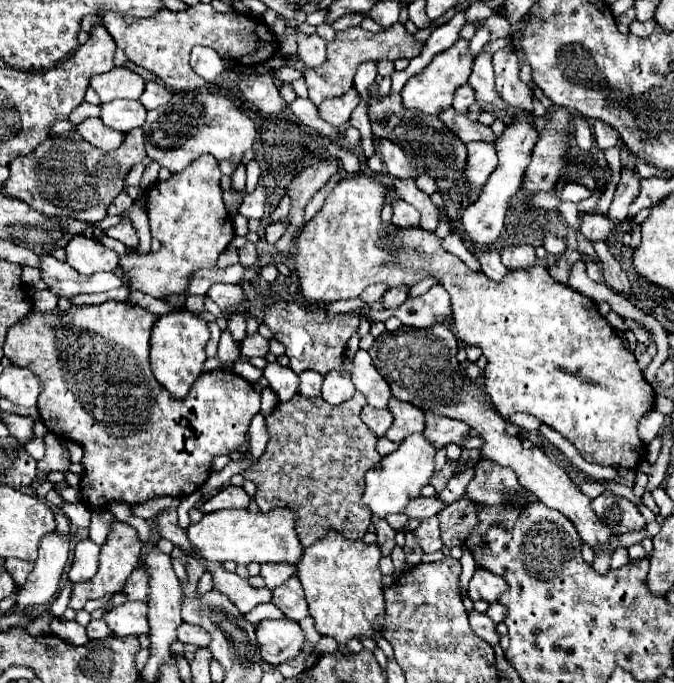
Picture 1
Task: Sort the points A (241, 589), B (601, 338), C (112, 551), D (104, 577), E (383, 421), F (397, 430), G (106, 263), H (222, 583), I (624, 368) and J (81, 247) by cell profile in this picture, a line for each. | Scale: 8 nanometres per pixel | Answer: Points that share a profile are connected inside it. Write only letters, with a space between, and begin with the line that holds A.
A H
B I
C D
E
F
G J

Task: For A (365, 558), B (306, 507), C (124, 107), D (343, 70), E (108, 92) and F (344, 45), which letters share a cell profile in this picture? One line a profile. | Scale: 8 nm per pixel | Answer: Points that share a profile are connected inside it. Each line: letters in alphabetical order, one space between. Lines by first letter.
A
B
C
D F
E

